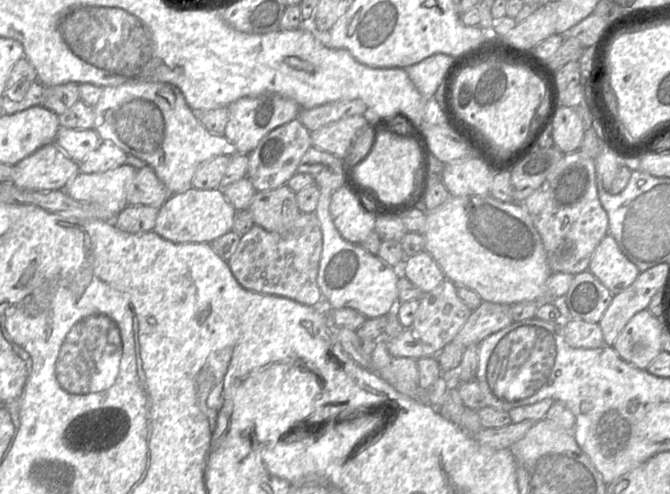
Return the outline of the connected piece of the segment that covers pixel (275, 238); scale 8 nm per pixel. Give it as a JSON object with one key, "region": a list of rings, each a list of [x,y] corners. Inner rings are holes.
{"region":[[[303,214],[285,234],[269,232],[256,224],[244,234],[228,266],[246,290],[285,297],[311,307],[325,307],[317,284],[322,253],[322,232],[315,214]]]}

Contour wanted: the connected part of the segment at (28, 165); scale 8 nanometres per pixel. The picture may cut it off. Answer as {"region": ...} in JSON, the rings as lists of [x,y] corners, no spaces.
{"region":[[[51,142],[13,165],[13,184],[25,190],[62,190],[80,173],[79,165]]]}

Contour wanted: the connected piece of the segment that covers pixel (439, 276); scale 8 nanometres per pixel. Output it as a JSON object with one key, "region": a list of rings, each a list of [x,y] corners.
{"region":[[[426,251],[406,258],[401,266],[401,274],[424,294],[432,291],[446,279],[439,265]]]}

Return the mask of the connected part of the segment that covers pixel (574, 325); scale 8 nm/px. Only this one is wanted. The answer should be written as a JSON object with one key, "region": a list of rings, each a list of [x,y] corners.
{"region":[[[570,319],[564,321],[567,344],[573,348],[597,349],[604,346],[604,337],[598,323]]]}

